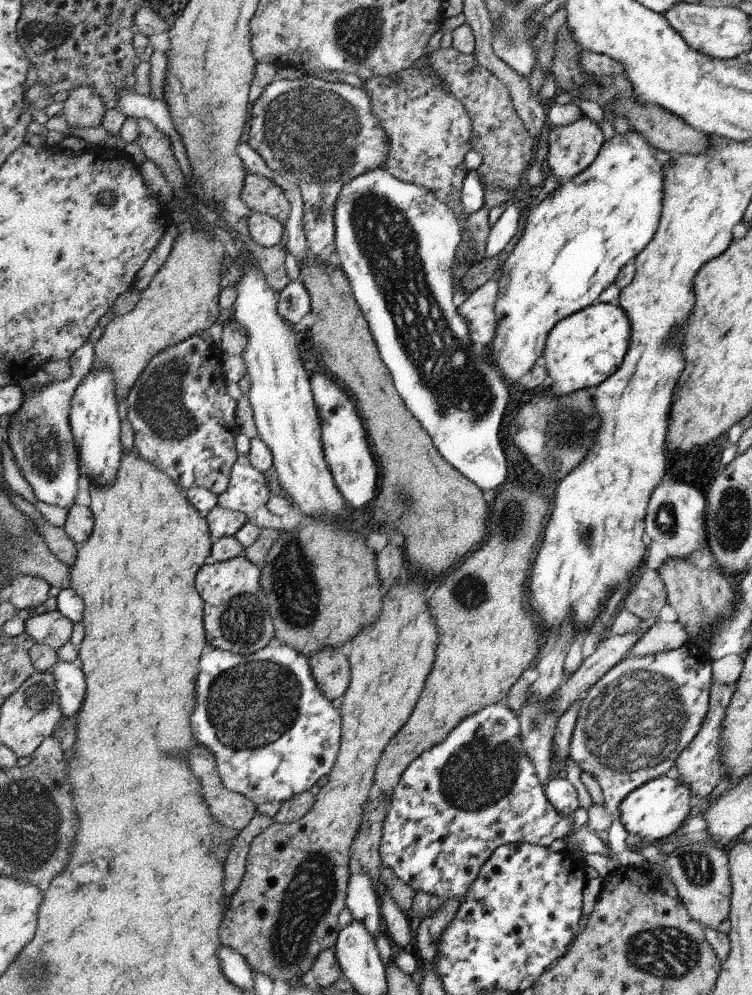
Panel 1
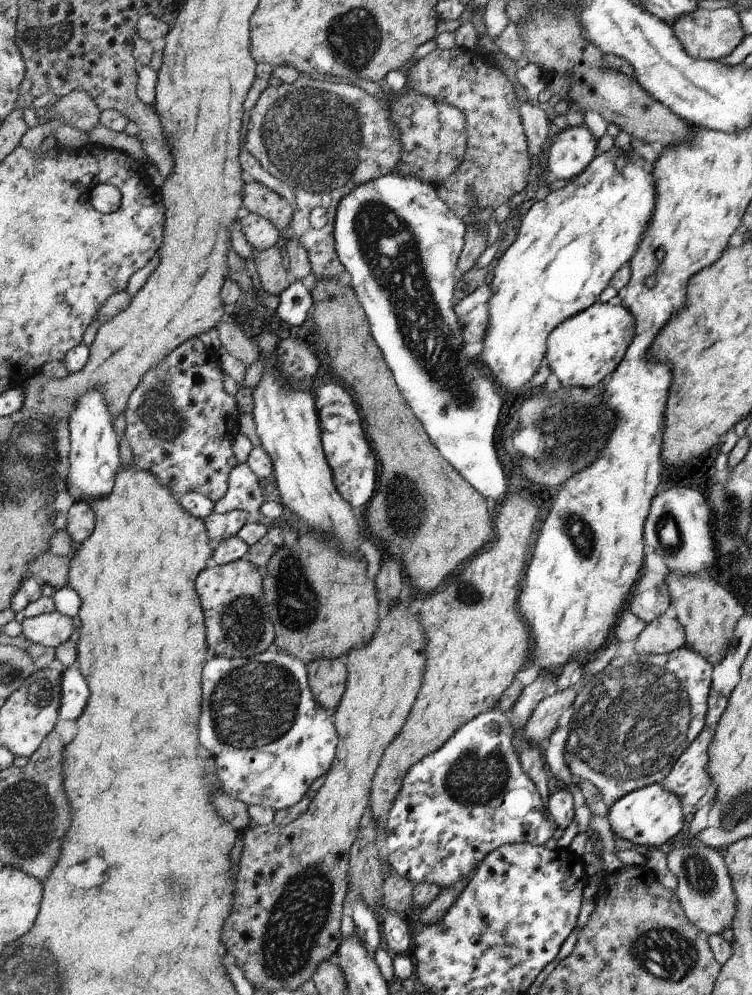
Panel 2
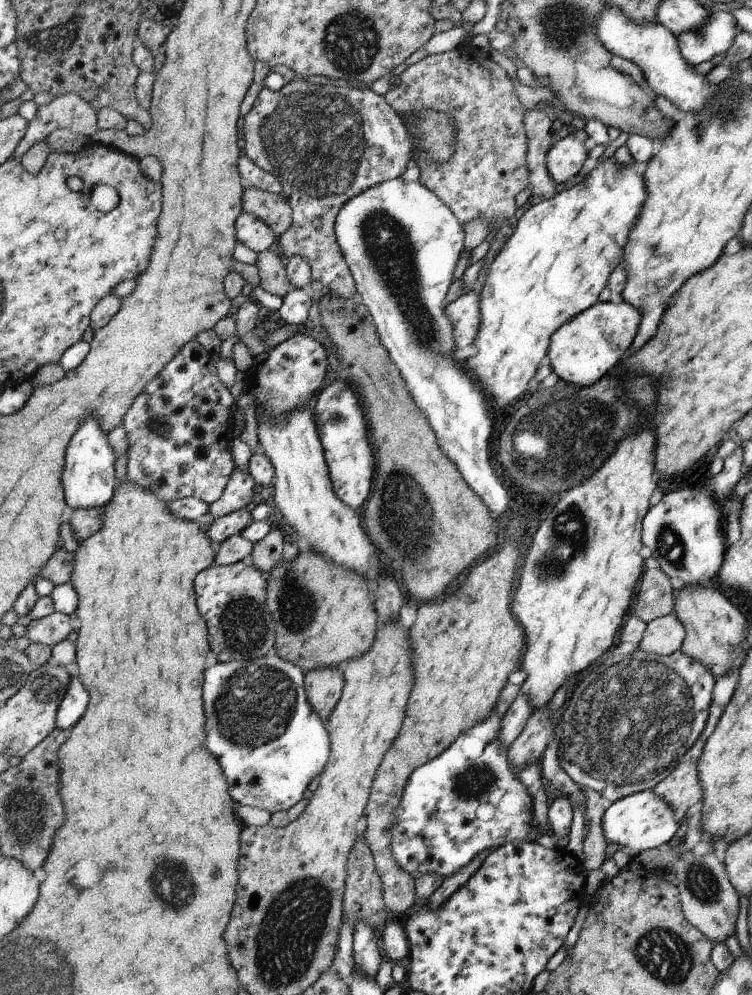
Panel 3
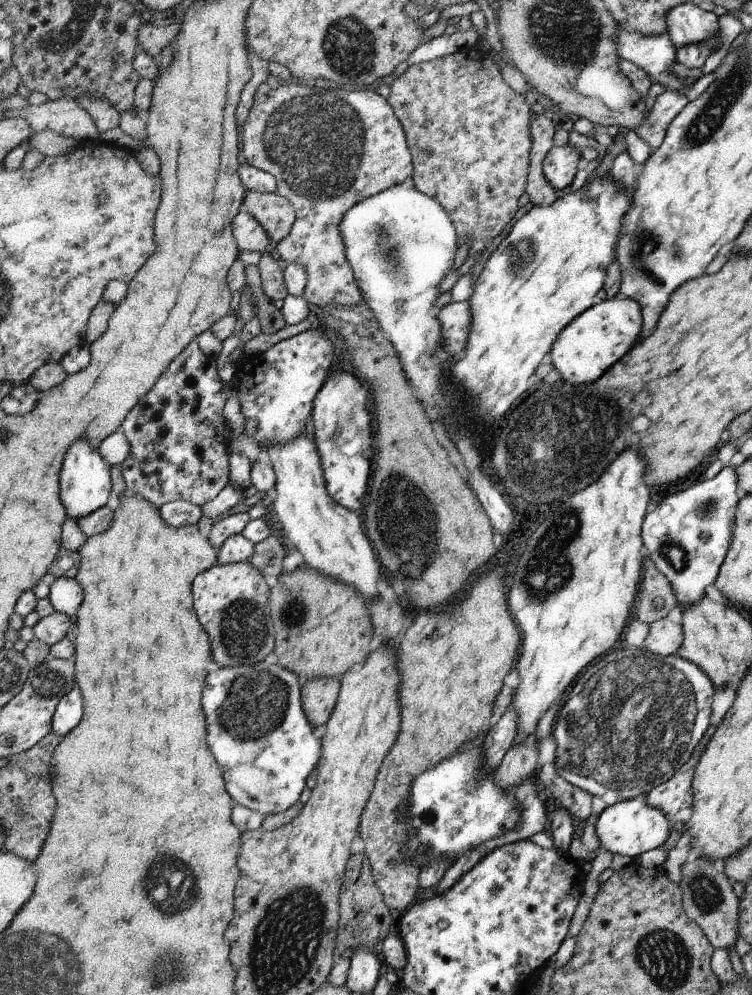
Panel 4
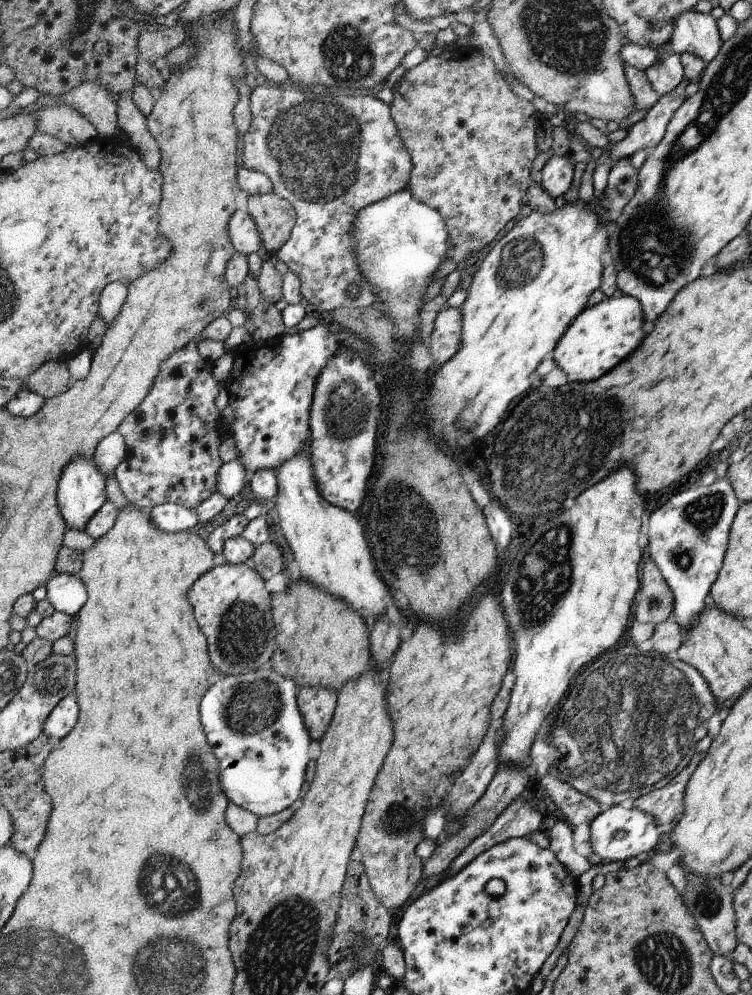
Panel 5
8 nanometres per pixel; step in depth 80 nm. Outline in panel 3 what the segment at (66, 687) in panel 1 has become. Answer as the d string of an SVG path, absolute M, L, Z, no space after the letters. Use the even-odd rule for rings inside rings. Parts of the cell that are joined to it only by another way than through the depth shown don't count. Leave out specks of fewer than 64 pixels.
M75 671L71 689L59 710L58 726L64 730L74 729L78 722L84 718L88 704L90 704L90 692L84 686L84 682L78 678L78 672Z

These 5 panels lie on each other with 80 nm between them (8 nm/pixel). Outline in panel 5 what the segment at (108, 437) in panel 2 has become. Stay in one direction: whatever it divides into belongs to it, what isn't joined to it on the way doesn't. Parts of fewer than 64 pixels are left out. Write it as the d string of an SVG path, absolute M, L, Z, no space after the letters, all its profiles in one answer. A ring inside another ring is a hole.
M78 458L63 474L63 480L59 486L60 510L66 519L70 529L86 531L95 514L108 501L108 480L107 476L98 468L93 459Z

